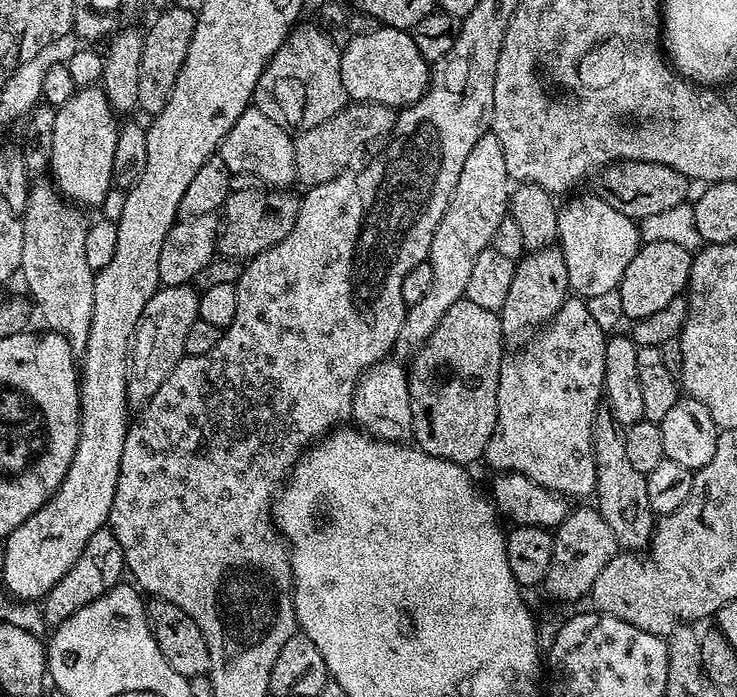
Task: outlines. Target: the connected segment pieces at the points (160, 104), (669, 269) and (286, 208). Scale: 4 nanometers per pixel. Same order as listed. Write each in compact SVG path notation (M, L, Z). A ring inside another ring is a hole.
M175 6L163 9L157 16L160 17L149 26L148 32L143 33L142 62L138 70L138 108L153 114L164 109L174 90L174 82L178 82L198 19L197 13Z
M674 242L641 243L638 254L634 254L634 262L626 266L626 274L622 274L622 282L618 289L620 308L635 322L642 318L650 318L650 314L662 310L674 298L678 298L687 289L693 253Z
M264 186L252 187L256 188L237 187L229 192L228 201L224 203L222 223L218 228L218 252L221 257L247 262L258 254L270 250L270 246L282 242L282 238L286 238L286 234L294 230L301 197L291 196L291 191L288 190L269 190Z

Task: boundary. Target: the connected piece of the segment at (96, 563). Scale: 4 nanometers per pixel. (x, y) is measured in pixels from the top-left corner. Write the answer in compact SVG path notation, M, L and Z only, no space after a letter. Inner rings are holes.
M107 526L100 528L92 535L90 542L86 542L86 546L82 550L82 554L78 554L78 560L74 562L74 566L70 566L70 570L66 570L64 577L44 597L42 620L44 616L48 626L66 622L66 618L70 618L70 614L74 614L76 610L82 610L82 606L94 602L94 598L102 598L102 594L106 594L106 590L121 583L123 576L120 575L125 575L125 572L124 555L122 546L118 546L118 538L114 538L111 528Z

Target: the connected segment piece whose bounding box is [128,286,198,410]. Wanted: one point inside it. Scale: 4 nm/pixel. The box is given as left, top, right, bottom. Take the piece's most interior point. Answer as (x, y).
(158, 346)

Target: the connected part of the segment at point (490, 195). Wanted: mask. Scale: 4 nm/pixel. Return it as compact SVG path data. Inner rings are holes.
M489 130L470 149L462 166L462 174L458 174L458 186L454 186L454 194L446 206L446 214L442 214L442 222L438 222L438 230L434 230L426 261L432 268L430 290L422 302L411 305L405 311L402 330L396 339L401 349L404 347L409 354L415 353L427 342L430 334L434 334L446 310L450 310L454 302L465 299L464 291L470 282L470 274L474 274L478 254L492 247L494 230L498 230L498 222L505 220L509 212L510 181L506 154L502 154L502 142L498 142Z

